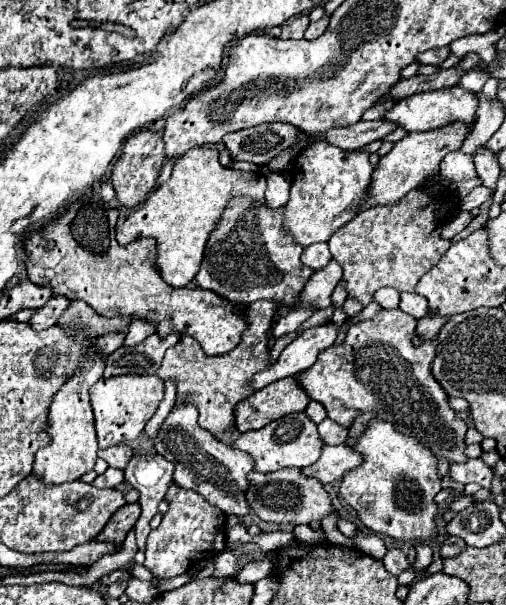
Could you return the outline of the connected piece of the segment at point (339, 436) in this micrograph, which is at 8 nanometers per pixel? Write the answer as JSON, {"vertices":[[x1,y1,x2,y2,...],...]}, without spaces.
{"vertices":[[328,418,318,424,318,434,322,436,325,445,343,444,348,438,348,430]]}

